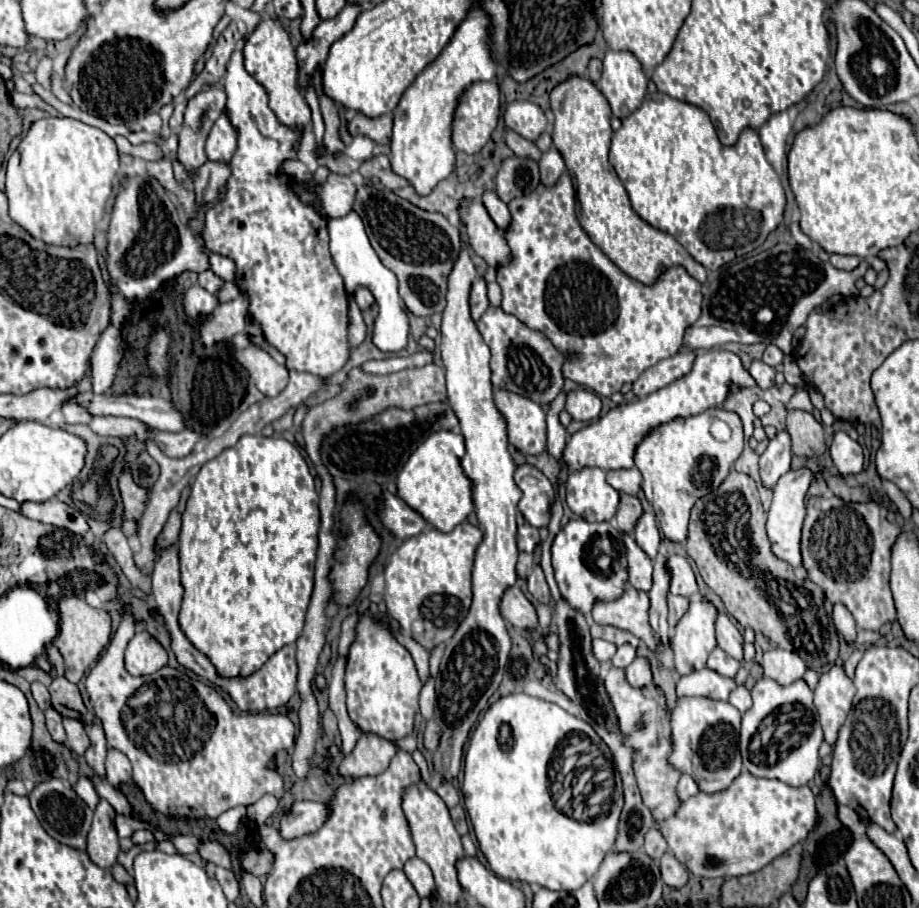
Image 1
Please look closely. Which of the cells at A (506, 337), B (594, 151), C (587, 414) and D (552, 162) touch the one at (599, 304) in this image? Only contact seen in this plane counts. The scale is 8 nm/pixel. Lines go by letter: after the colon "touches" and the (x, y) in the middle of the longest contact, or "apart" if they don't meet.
A: touches (533, 329)
B: touches (610, 258)
C: touches (589, 389)
D: touches (554, 183)

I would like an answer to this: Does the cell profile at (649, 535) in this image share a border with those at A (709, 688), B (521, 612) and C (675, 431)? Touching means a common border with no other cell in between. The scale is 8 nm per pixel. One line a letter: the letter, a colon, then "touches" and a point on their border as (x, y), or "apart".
A: apart
B: apart
C: touches (656, 520)

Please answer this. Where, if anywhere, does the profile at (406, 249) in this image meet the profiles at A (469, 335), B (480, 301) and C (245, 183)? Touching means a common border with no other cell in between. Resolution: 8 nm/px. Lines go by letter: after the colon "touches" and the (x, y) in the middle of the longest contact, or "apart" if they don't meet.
A: touches (450, 271)
B: apart
C: touches (353, 202)

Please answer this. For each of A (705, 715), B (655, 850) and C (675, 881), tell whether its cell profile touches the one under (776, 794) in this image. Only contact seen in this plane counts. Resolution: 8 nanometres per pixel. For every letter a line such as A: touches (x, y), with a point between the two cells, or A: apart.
A: touches (723, 788)
B: touches (663, 837)
C: touches (678, 861)

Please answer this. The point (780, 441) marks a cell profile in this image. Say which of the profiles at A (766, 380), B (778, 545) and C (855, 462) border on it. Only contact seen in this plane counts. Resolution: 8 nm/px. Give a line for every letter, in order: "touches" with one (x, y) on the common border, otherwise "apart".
A: apart
B: touches (779, 478)
C: apart

